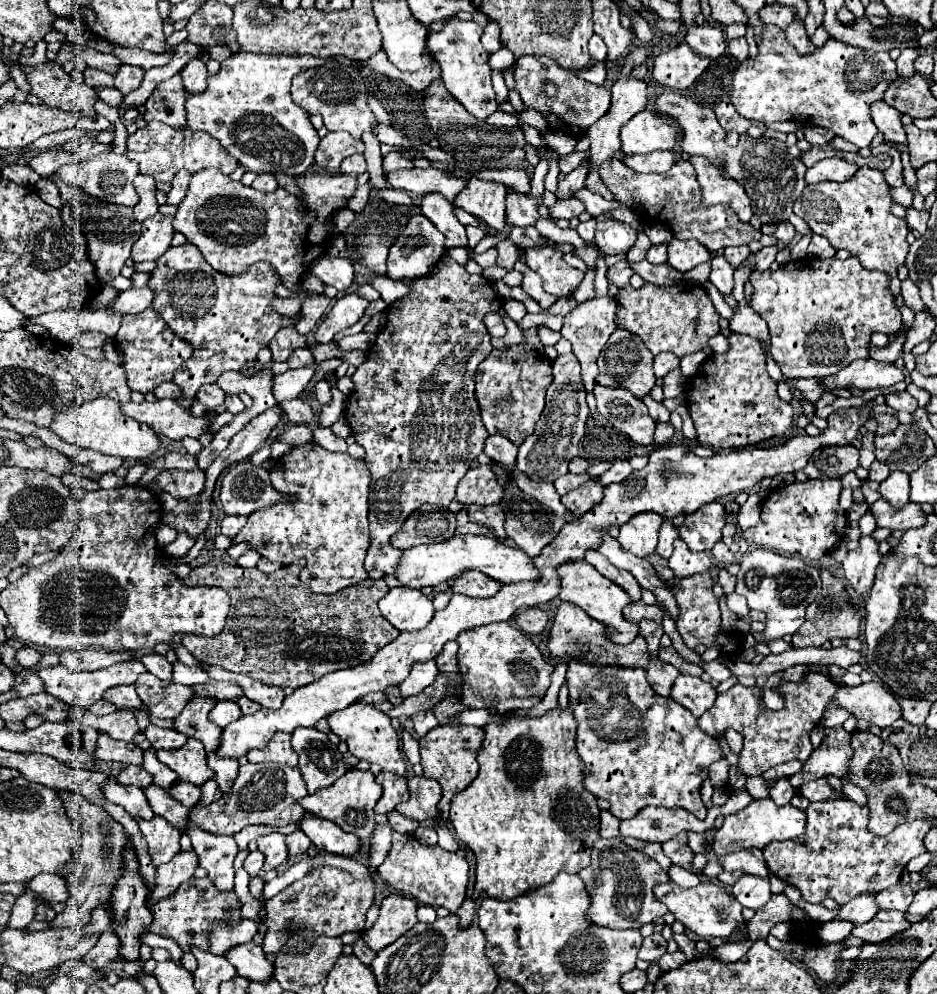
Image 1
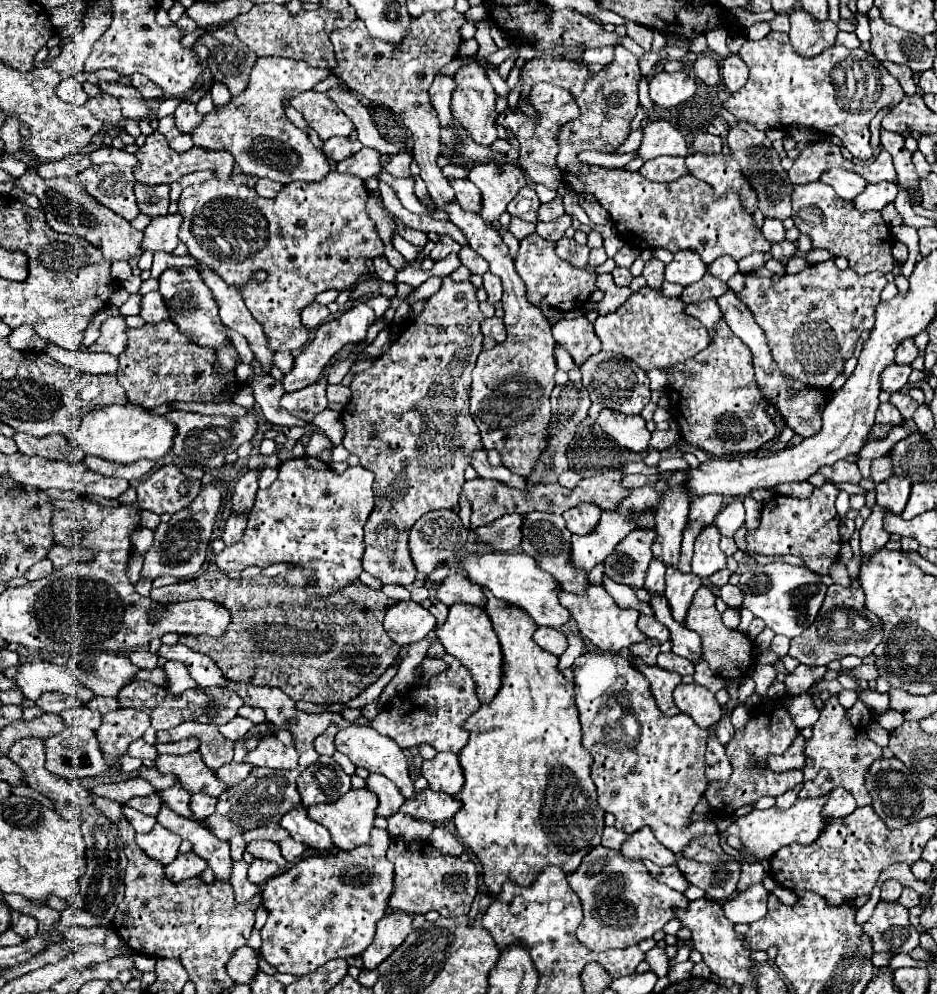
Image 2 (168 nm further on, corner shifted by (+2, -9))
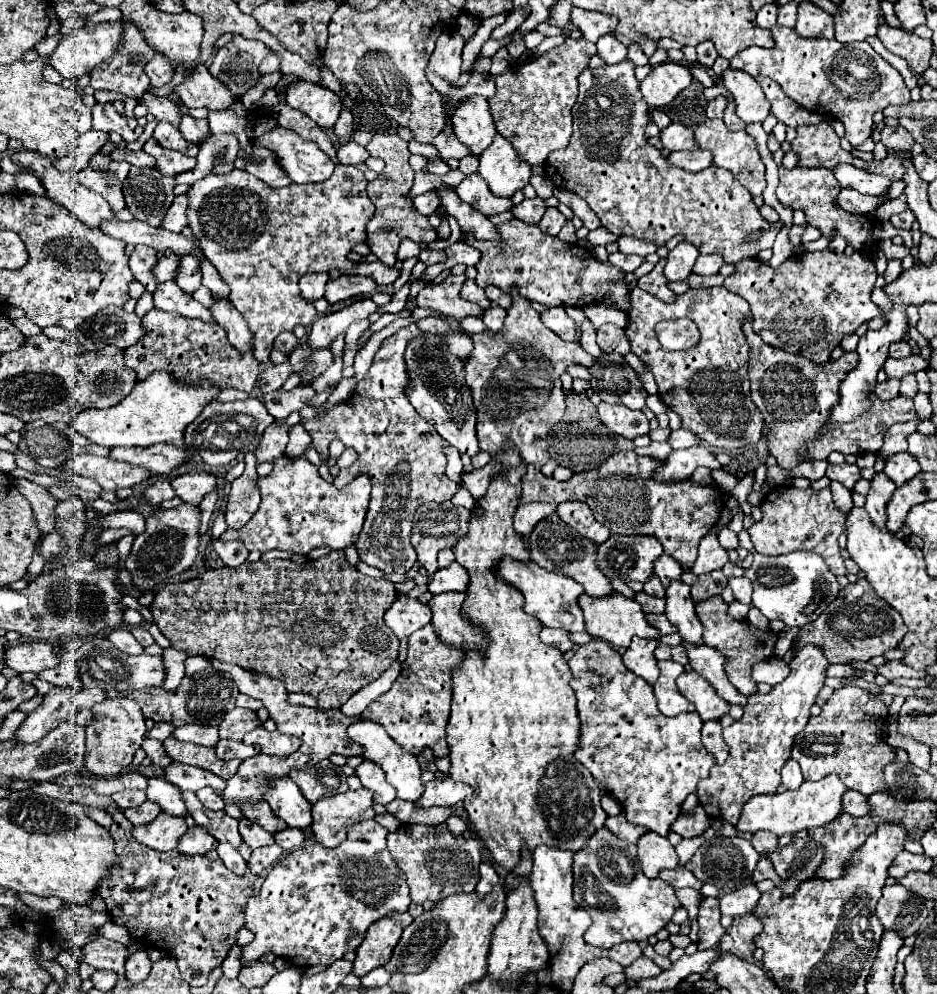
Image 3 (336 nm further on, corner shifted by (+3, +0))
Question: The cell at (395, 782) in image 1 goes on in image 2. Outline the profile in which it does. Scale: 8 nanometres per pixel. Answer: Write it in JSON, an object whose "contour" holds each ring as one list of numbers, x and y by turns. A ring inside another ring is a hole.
{"contour":[[370,775,368,779,366,779,366,787,372,791,372,793,376,793,378,795,378,801,380,801,380,805,378,805,378,809,376,809,376,815,380,815,380,817,390,817,390,815,394,815,394,813,398,813,398,809,404,805,404,797,402,797,402,793,398,791,398,787,390,781,390,779,386,779,384,775]]}

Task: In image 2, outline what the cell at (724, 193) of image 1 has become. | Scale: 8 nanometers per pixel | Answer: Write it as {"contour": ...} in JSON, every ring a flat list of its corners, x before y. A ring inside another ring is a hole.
{"contour":[[690,153,686,157,690,173,714,187,714,193,722,197,730,187,742,195,742,205,754,213,758,209,758,195,750,181,742,175,738,161,730,153]]}

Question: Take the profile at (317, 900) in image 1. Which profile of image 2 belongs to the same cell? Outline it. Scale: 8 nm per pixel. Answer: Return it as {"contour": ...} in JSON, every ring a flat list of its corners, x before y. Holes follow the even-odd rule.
{"contour":[[372,829,370,841,352,851,328,851,306,857,288,871,266,881,262,889,262,905,268,911,268,921,262,927,262,955,278,969,278,973,308,975,330,959,348,959,360,955,374,939,376,923,386,915,390,891,394,887,394,867,386,859,390,835,382,829]]}

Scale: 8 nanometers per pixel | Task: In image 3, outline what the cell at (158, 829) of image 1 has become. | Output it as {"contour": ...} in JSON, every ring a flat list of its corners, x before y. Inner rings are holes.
{"contour":[[161,812,151,824,145,826,135,826,133,828,133,836,137,842,153,848,153,850,175,850,177,840,187,832,185,826,185,818,177,818,177,816,169,816,165,812]]}

